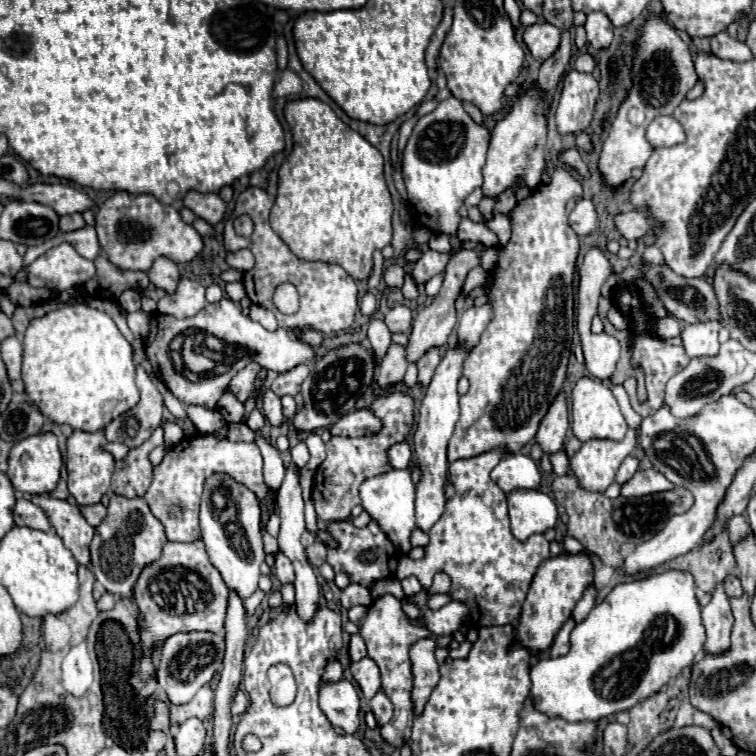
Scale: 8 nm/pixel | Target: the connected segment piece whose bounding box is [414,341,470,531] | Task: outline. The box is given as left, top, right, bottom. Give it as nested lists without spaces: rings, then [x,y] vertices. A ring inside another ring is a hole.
[[[460,341],[454,347],[446,349],[446,353],[432,377],[432,383],[428,385],[424,405],[420,407],[420,417],[418,417],[418,425],[416,425],[416,433],[414,433],[414,449],[416,449],[416,457],[418,457],[418,467],[424,473],[418,483],[418,489],[416,489],[416,525],[422,531],[430,531],[430,527],[444,513],[444,503],[446,503],[444,485],[446,485],[446,477],[448,477],[446,445],[448,445],[454,425],[458,421],[456,385],[458,385],[458,379],[462,377],[462,367],[464,367],[464,361],[468,359],[468,355],[470,355],[470,349],[466,349]]]

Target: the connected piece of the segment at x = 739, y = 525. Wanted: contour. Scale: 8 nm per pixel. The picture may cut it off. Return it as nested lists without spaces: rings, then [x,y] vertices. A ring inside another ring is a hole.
[[[734,515],[734,517],[728,521],[728,533],[730,533],[732,543],[736,543],[738,539],[742,539],[744,535],[750,533],[750,525],[748,525],[748,521],[746,521],[742,515]]]

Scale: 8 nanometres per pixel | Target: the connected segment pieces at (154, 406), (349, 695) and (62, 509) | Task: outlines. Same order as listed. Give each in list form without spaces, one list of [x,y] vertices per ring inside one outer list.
[[[136,367],[136,385],[140,389],[140,401],[136,407],[116,417],[110,425],[106,425],[104,435],[110,443],[124,443],[130,449],[140,447],[154,429],[162,425],[162,409],[164,401],[160,391],[152,385],[144,367]]]
[[[346,679],[328,685],[320,683],[320,709],[330,723],[346,735],[354,735],[360,729],[360,697],[354,685]]]
[[[48,493],[33,495],[32,501],[40,505],[48,519],[52,529],[62,537],[64,547],[72,553],[78,565],[90,563],[90,541],[94,537],[94,527],[86,523],[86,519],[80,515],[80,509],[76,503],[52,499]]]

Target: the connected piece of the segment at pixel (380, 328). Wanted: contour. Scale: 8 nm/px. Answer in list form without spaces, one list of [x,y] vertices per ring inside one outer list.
[[[372,319],[370,327],[368,327],[368,341],[370,341],[376,365],[380,365],[382,357],[386,355],[386,351],[390,347],[390,331],[388,331],[388,327],[382,325],[382,321]]]

